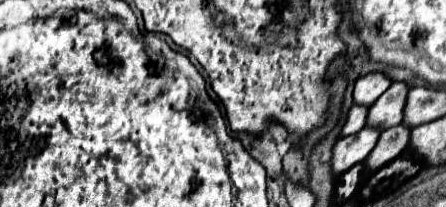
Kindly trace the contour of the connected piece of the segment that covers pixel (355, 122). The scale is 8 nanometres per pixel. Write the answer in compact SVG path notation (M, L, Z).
M354 105L350 109L350 113L348 113L348 119L346 119L346 125L342 129L342 135L354 135L354 133L358 133L364 127L364 123L366 123L366 115L368 115L368 107Z

